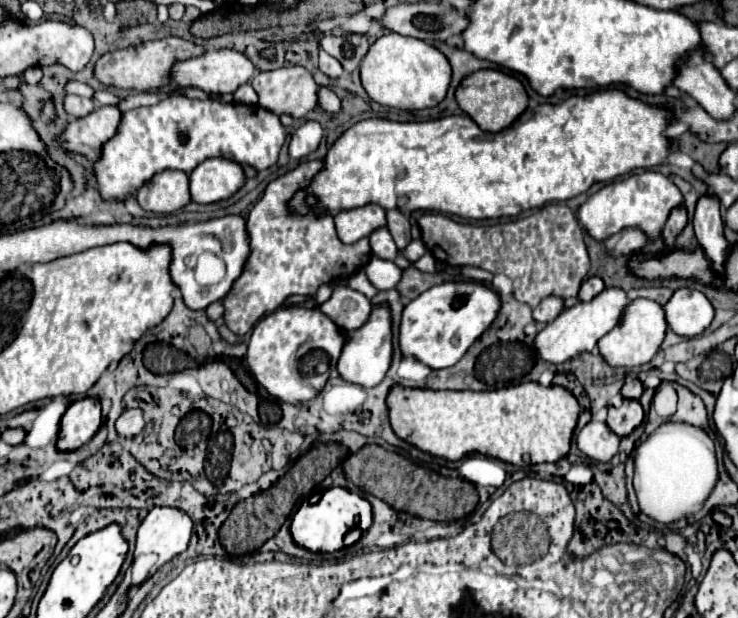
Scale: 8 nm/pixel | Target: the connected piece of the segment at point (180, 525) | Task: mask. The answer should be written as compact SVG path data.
M153 507L137 531L135 553L155 553L157 563L151 571L187 549L193 521L187 513L173 507Z

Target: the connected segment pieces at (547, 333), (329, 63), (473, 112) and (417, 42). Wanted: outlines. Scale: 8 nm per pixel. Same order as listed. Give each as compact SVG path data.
M605 289L595 299L587 301L587 303L577 303L575 307L565 309L555 321L547 323L545 329L539 331L539 335L535 337L535 351L537 351L539 359L553 363L553 365L561 365L585 351L591 351L597 345L597 341L617 325L627 303L629 301L627 301L625 291Z
M323 49L319 51L319 69L321 69L321 73L325 73L327 77L341 77L341 75L343 75L341 63L339 63L335 57L331 57L329 53L325 53Z
M481 69L467 75L457 87L455 99L459 107L479 125L479 129L489 131L489 133L497 133L505 129L507 125L511 125L511 121L515 121L527 107L527 93L525 93L523 83L495 69Z
M399 33L381 35L361 61L361 83L369 97L381 105L415 111L435 107L443 101L451 83L451 67L447 57L421 39L405 37Z

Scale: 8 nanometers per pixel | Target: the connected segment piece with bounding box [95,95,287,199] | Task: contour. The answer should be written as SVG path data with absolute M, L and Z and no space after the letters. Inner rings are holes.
M171 95L157 105L123 113L119 133L103 145L101 159L95 163L97 187L105 199L125 199L155 173L165 169L191 173L195 165L209 157L225 157L263 171L277 161L285 139L279 117L259 105Z

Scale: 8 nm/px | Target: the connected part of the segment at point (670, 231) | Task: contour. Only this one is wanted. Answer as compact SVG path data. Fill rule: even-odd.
M683 207L671 211L671 217L667 219L667 225L663 229L663 241L665 241L665 247L671 251L675 247L675 239L679 237L679 233L685 229L687 225L687 213Z

